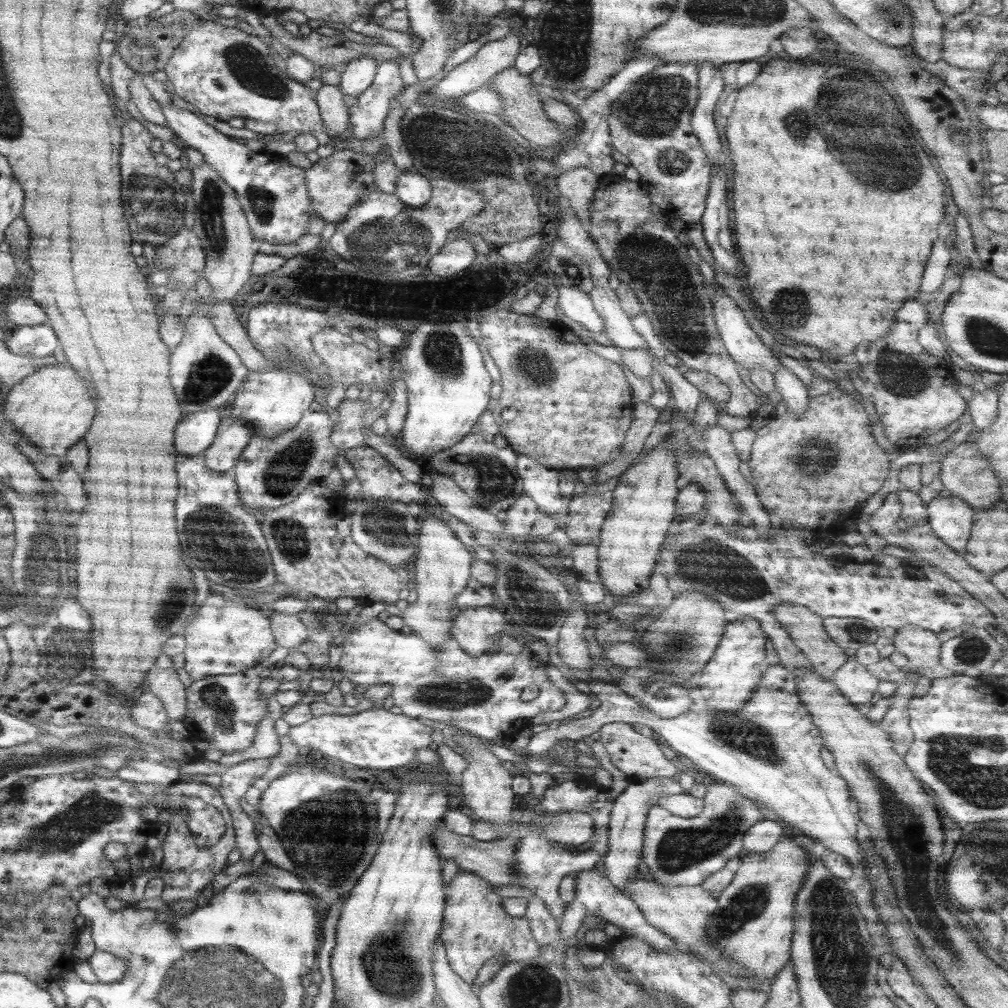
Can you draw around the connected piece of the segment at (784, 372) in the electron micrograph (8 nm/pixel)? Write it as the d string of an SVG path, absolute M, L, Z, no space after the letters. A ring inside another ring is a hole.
M783 363L775 370L775 392L781 397L787 411L803 413L808 404L808 388L802 380L792 371L788 370Z

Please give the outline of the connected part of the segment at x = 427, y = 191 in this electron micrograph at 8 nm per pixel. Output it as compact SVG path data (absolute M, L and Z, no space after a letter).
M414 167L410 170L399 172L395 196L403 202L404 206L418 208L431 197L431 180L428 180Z

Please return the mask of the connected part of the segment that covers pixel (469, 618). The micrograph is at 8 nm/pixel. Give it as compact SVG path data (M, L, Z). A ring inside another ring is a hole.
M483 606L462 610L453 620L450 636L470 656L480 656L494 644L494 636L504 632L506 620L495 607Z

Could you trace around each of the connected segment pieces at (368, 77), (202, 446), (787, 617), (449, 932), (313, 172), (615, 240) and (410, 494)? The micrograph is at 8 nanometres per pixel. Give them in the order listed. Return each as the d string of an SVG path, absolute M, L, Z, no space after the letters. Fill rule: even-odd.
M370 55L358 56L341 68L338 86L343 94L357 97L372 84L379 64Z
M202 409L188 414L178 426L174 436L176 452L182 456L202 454L218 432L225 409Z
M782 603L774 607L773 613L774 619L788 632L792 642L810 661L813 670L818 676L826 680L831 680L836 670L849 660L850 653L839 647L830 638L830 635L825 631L823 619L818 617L818 614L814 614L807 606Z
M460 870L445 891L445 909L440 942L452 970L471 985L478 971L490 958L506 958L505 964L528 961L540 956L526 917L514 918L502 906L502 897L494 893L494 886L486 880Z
M352 149L334 151L327 158L319 158L312 164L311 169L305 170L306 188L315 215L323 218L325 222L340 222L349 212L350 207L360 197L377 190L373 183L373 168L378 159L388 157L385 153L377 155L367 155Z
M625 179L596 189L589 204L589 233L611 270L635 292L666 350L683 362L684 369L713 374L728 386L730 399L721 405L720 414L749 417L759 408L758 398L746 387L722 345L705 278L699 265L690 260L687 247L666 226L669 214L662 213L663 219L658 219L650 209L651 203L640 182Z
M380 453L380 472L370 468L372 466L372 456L360 458L360 470L356 470L356 476L361 481L360 496L374 496L376 498L388 497L393 501L408 504L426 504L428 494L420 488L418 484L412 483L401 476L400 472L388 462L386 470L386 457Z

